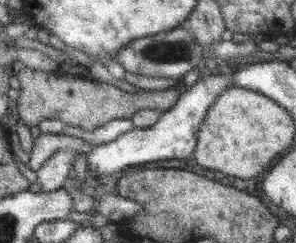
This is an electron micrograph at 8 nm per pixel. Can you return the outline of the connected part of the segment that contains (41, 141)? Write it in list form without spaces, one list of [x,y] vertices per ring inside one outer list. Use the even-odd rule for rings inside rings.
[[[41,132],[33,139],[32,149],[30,151],[29,167],[32,171],[39,171],[50,157],[53,157],[57,151],[63,148],[73,148],[80,153],[86,152],[91,148],[90,144],[81,138],[75,138],[61,133],[43,133]]]

